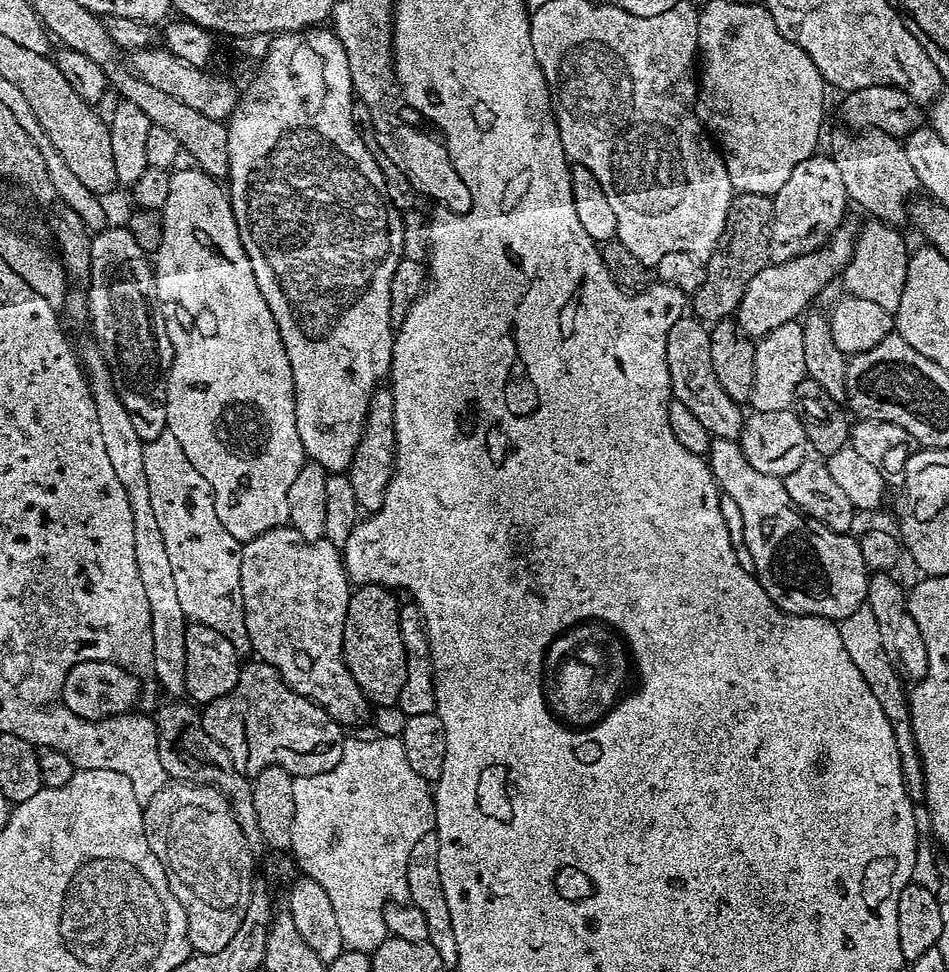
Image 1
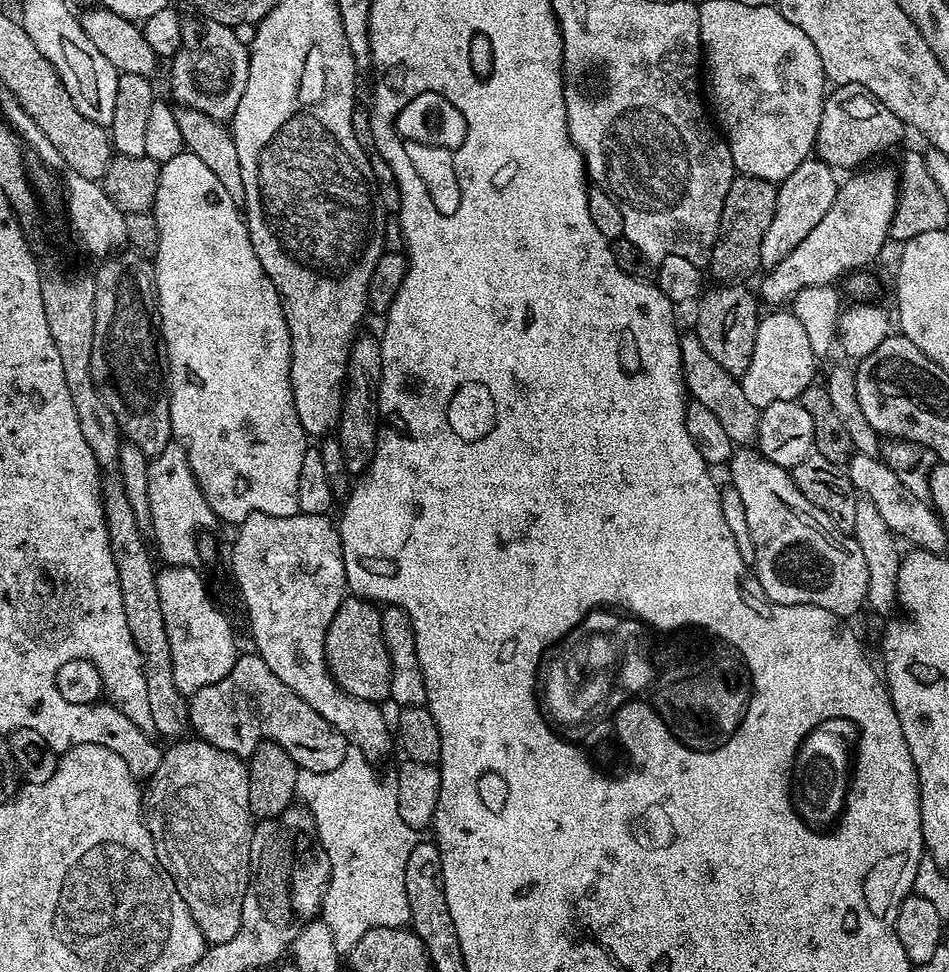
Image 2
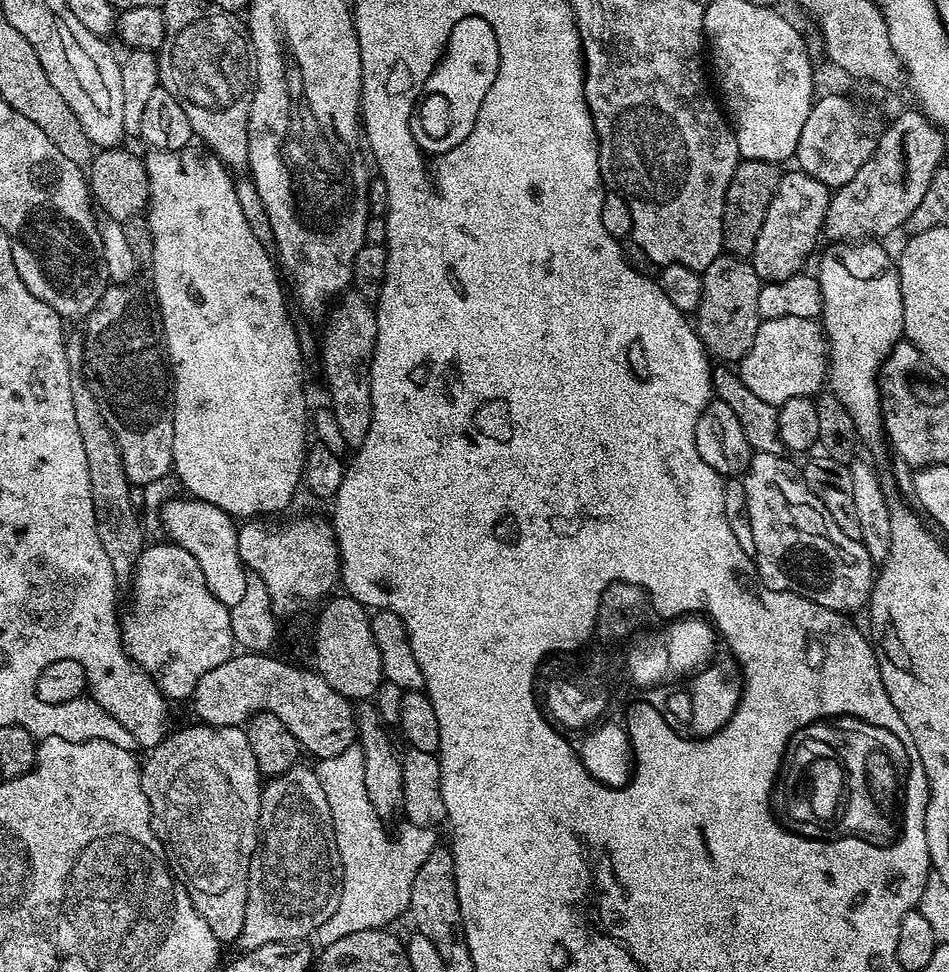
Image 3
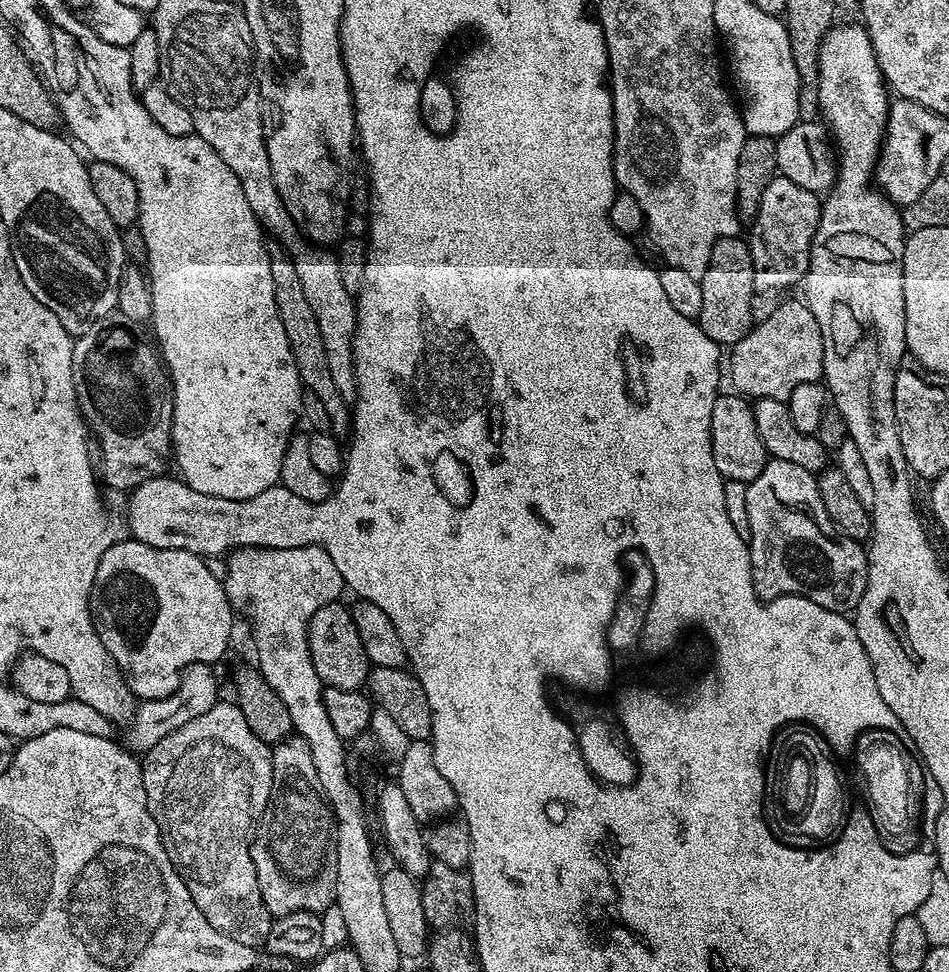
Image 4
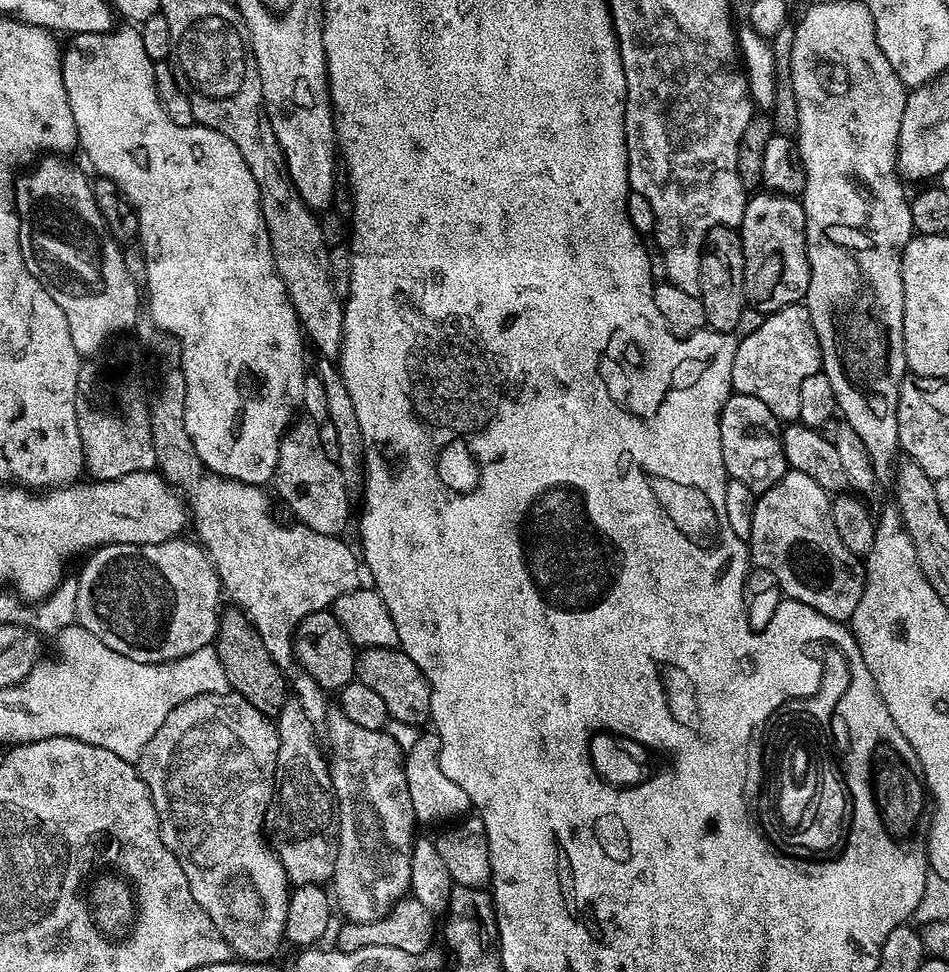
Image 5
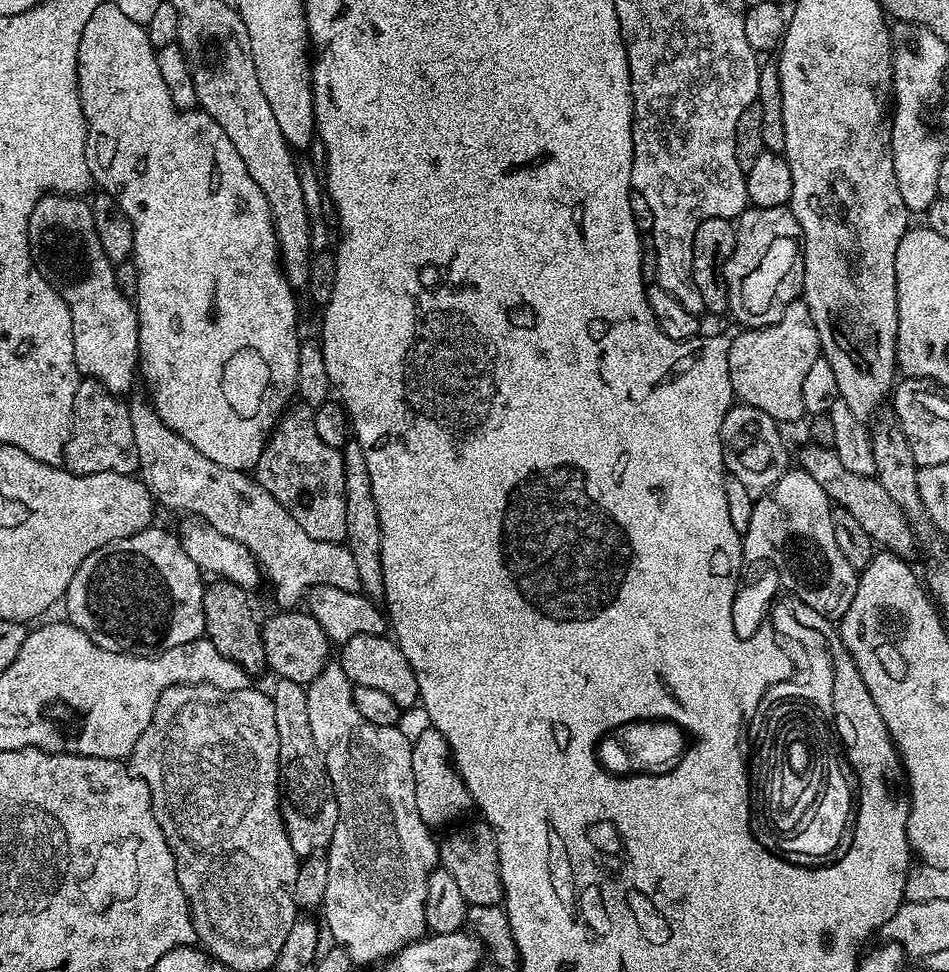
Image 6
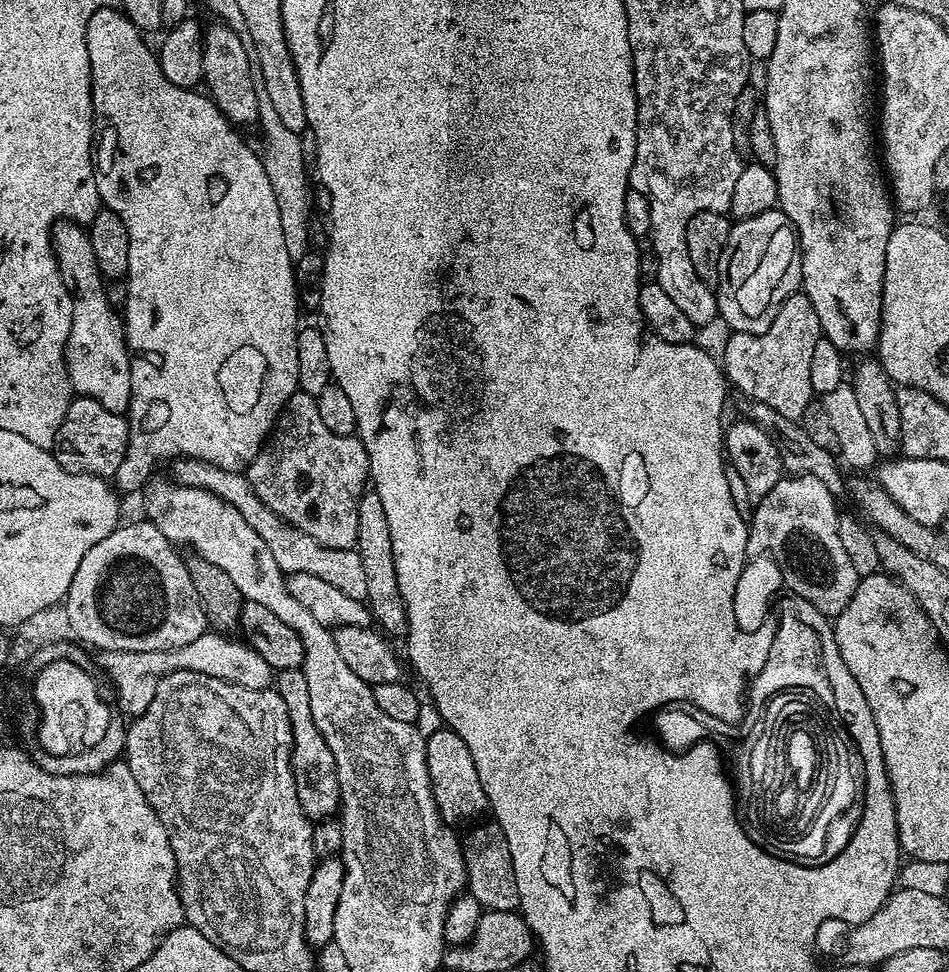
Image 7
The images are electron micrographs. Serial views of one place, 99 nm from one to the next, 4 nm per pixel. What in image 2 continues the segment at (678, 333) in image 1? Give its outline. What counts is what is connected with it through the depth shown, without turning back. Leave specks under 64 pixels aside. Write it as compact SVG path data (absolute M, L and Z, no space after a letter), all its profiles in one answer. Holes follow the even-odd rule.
M688 330L688 333L685 331L681 335L680 357L682 367L684 367L684 384L689 397L695 403L706 406L706 410L713 411L718 422L722 422L726 434L730 434L733 445L755 445L761 409L746 402L746 393L742 390L739 379L726 374L726 370L722 370L722 366L718 366L718 362L714 362L714 358L710 358L710 354L706 354L706 346L702 346L695 331Z

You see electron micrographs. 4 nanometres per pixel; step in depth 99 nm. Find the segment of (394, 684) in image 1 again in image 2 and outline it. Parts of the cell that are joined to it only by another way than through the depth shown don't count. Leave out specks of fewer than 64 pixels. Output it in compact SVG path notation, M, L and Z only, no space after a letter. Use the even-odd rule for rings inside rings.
M355 594L345 595L344 601L334 614L334 622L326 630L326 658L328 669L336 684L371 704L383 705L390 697L392 662L382 638L381 609L373 601Z

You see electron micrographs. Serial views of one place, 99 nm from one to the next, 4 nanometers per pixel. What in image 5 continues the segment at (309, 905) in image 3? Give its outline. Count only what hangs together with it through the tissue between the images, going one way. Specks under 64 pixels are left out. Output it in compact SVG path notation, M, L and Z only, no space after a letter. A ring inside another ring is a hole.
M290 698L275 717L278 734L276 787L264 815L262 829L266 843L282 862L284 872L293 885L327 885L334 874L336 848L340 844L336 793L332 790L332 774L325 749L316 741L317 725L306 718L306 710Z

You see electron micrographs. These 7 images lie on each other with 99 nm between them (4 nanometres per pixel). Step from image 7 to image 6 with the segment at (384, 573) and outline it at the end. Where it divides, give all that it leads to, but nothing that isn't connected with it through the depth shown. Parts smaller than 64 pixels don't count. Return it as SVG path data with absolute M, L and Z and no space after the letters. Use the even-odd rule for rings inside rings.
M349 442L344 445L344 477L346 478L346 526L348 527L348 539L346 547L350 554L354 554L354 563L358 566L358 578L360 587L369 600L379 601L384 595L384 567L380 551L382 550L382 530L378 518L378 502L374 502L374 486L370 482L370 470L366 466L366 454L359 444Z

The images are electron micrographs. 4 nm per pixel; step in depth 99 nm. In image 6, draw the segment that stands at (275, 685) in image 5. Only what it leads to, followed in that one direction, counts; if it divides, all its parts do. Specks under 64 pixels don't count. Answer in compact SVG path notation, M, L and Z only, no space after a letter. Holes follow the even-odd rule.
M213 579L204 590L204 636L226 658L238 662L249 674L256 674L259 668L265 667L264 647L260 637L261 621L256 621L252 613L252 600L249 589L240 588L229 580Z

